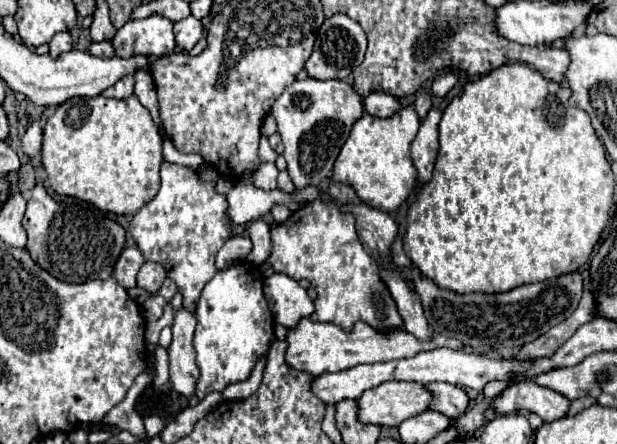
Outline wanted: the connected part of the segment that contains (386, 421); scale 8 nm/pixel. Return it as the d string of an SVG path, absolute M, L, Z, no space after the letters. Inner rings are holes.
M384 382L366 390L358 402L358 420L362 424L398 426L402 420L428 408L432 394L418 382Z

